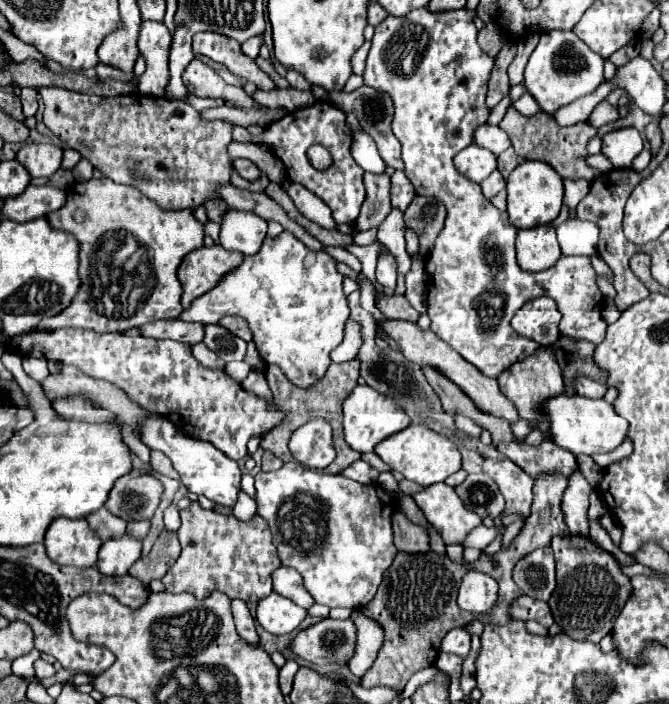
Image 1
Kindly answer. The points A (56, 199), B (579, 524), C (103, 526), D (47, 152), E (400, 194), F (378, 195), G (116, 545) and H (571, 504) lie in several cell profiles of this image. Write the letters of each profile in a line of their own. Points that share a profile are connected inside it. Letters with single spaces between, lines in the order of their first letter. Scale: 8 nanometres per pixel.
A
B H
C
D
E
F
G

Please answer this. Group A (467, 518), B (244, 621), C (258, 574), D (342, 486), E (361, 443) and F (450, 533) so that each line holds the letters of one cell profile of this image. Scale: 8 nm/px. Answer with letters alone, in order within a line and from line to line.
A F
B
C
D
E

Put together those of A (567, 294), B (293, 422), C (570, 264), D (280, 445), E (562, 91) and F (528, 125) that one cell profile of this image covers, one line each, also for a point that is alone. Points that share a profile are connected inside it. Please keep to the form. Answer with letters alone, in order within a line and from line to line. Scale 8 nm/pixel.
A C
B D
E
F

